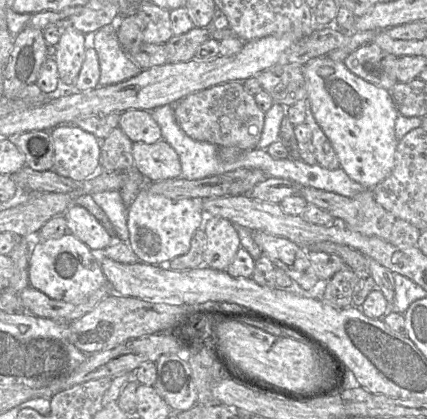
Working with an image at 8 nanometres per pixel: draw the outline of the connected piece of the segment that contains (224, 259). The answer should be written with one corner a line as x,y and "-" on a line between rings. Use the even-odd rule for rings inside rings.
213,216
205,225
206,247
202,266
226,271
241,247
235,224
228,219

